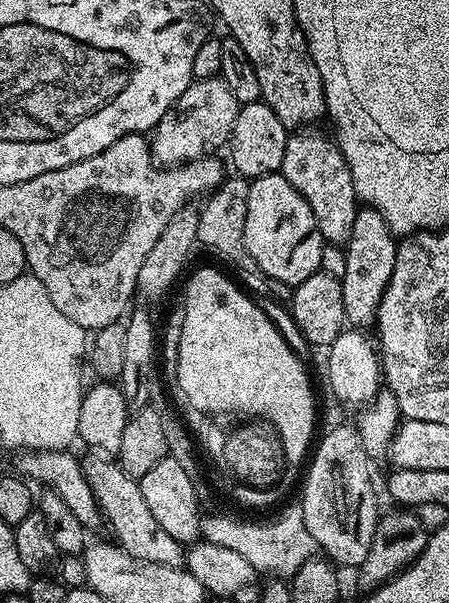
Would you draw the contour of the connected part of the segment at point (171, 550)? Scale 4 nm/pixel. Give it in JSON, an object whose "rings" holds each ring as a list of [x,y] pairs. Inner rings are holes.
{"rings":[[[89,454],[82,459],[82,473],[93,490],[100,513],[105,524],[108,524],[112,539],[125,549],[126,553],[141,561],[157,562],[158,565],[179,568],[185,562],[185,548],[175,538],[170,537],[160,525],[157,518],[150,513],[145,498],[141,495],[138,481],[125,474],[116,461],[99,454]]]}

